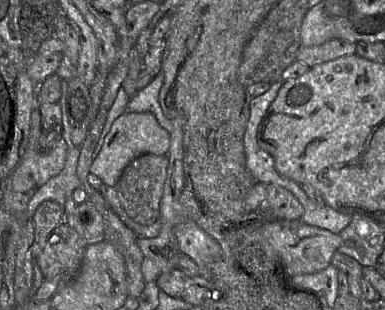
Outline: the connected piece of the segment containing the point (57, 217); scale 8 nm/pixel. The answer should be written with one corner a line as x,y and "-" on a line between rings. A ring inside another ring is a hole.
53,200
42,202
32,217
34,239
29,249
30,258
34,259
43,250
50,233
65,219
64,206

